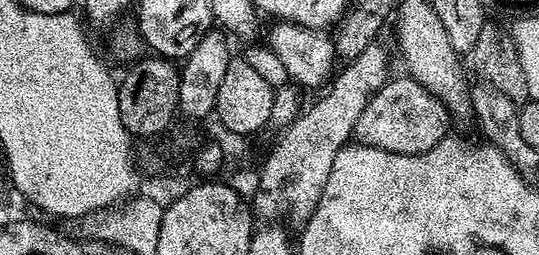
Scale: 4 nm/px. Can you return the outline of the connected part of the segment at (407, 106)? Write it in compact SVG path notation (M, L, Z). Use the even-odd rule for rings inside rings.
M393 76L368 101L366 111L356 120L354 137L359 144L373 145L398 155L418 155L445 140L450 114L443 103L427 93L410 76ZM393 80L393 81L392 81Z

